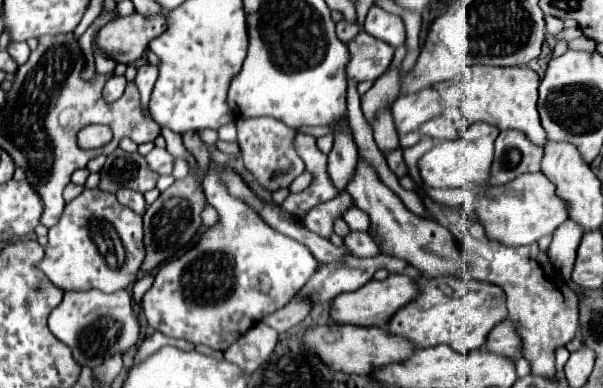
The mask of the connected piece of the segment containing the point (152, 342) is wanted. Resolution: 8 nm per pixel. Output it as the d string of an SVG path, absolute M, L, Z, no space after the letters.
M155 331L153 335L145 337L145 339L143 339L143 343L139 345L139 349L137 349L137 353L135 353L135 359L133 359L133 365L143 363L149 355L153 355L155 351L159 351L159 349L161 349L161 347L165 347L165 345L175 345L175 347L181 347L181 349L187 349L187 351L195 349L195 345L193 345L193 343L189 343L189 341L173 339L173 337L167 337L167 335L159 333L159 331Z

